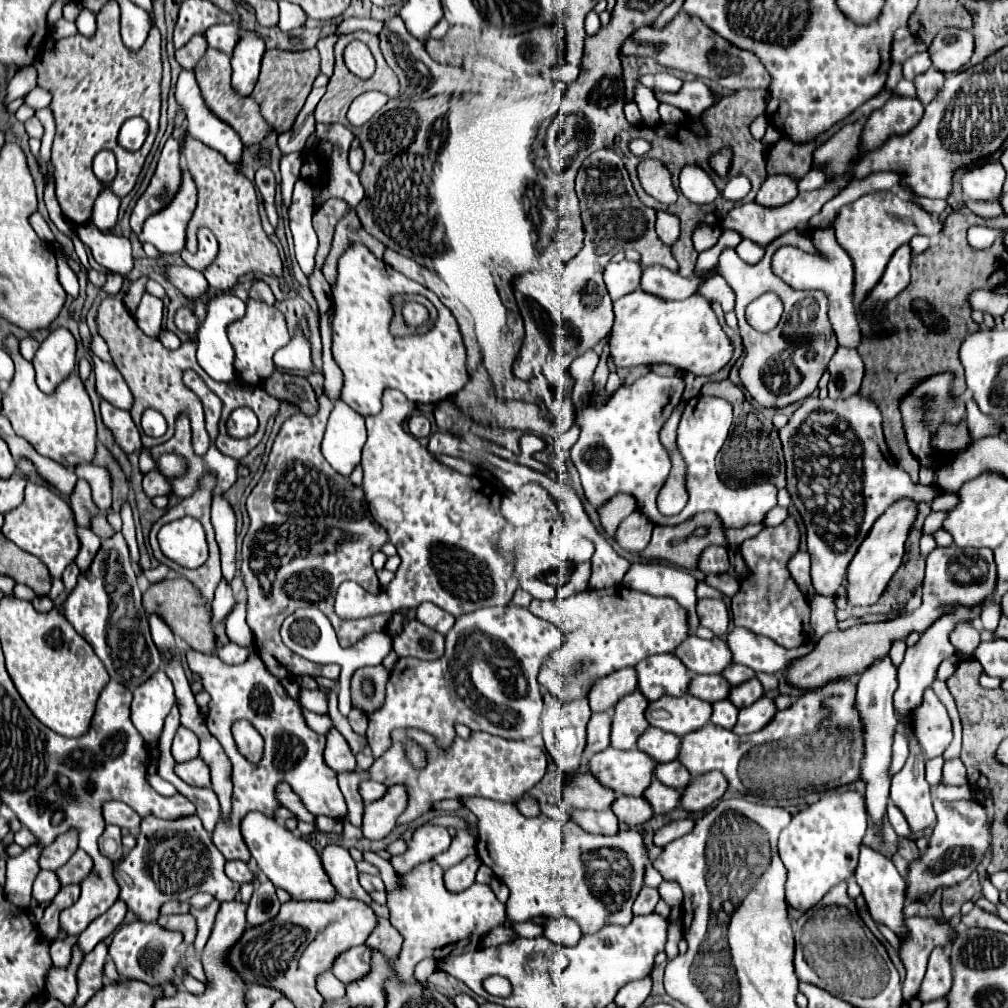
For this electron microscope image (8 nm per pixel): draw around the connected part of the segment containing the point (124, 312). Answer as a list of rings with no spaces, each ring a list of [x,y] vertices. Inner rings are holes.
[[[106,296],[102,302],[100,302],[100,308],[98,308],[98,314],[96,314],[96,324],[98,324],[98,334],[106,340],[108,348],[110,348],[110,356],[112,356],[112,362],[116,364],[116,368],[120,370],[120,374],[124,376],[126,384],[130,386],[132,394],[134,394],[134,406],[130,410],[132,414],[132,420],[136,422],[138,430],[140,430],[141,441],[144,446],[156,446],[157,444],[165,443],[165,439],[172,438],[175,433],[175,424],[178,414],[188,414],[190,418],[190,426],[192,426],[192,448],[198,456],[204,456],[210,448],[210,438],[208,438],[208,432],[204,428],[204,410],[202,406],[198,406],[198,396],[188,390],[182,382],[182,374],[186,370],[194,370],[198,372],[198,376],[206,382],[206,386],[222,400],[224,404],[224,412],[222,412],[222,418],[220,418],[220,434],[216,438],[216,448],[230,456],[230,458],[244,458],[250,450],[256,448],[256,444],[262,440],[264,436],[264,430],[266,430],[266,424],[268,424],[268,418],[272,414],[278,412],[278,406],[280,402],[268,394],[262,386],[254,386],[254,384],[246,384],[246,382],[240,382],[240,380],[234,380],[232,384],[220,384],[220,382],[214,382],[212,378],[208,378],[208,374],[204,374],[204,370],[198,366],[196,362],[196,348],[198,348],[198,342],[196,340],[186,340],[178,350],[168,350],[162,346],[162,342],[158,338],[150,338],[146,336],[134,316],[130,314],[130,310],[124,306],[124,302],[120,298],[112,298],[112,296]],[[250,388],[256,388],[256,416],[260,418],[260,426],[258,426],[258,432],[250,438],[242,438],[242,440],[234,440],[228,432],[226,432],[226,422],[230,418],[230,414],[240,408],[240,406],[246,406],[244,404],[244,396],[250,394]],[[146,408],[154,408],[158,410],[160,414],[164,414],[168,425],[167,432],[164,436],[159,438],[152,438],[142,434],[142,428],[140,428],[140,416]]]

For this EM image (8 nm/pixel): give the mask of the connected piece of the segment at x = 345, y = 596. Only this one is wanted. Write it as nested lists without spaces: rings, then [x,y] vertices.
[[[386,390],[382,396],[382,412],[366,418],[368,440],[362,448],[362,468],[364,468],[364,492],[370,506],[372,518],[384,526],[390,534],[390,542],[398,548],[402,564],[396,578],[382,590],[382,596],[366,592],[356,582],[342,582],[336,594],[336,614],[344,620],[368,618],[376,614],[392,614],[398,608],[416,608],[422,602],[432,602],[452,616],[474,612],[486,606],[506,606],[510,604],[518,580],[514,568],[498,554],[494,542],[498,530],[504,528],[506,520],[500,512],[498,492],[480,476],[464,476],[446,464],[438,462],[412,434],[402,428],[402,422],[412,414],[414,404],[398,390]]]

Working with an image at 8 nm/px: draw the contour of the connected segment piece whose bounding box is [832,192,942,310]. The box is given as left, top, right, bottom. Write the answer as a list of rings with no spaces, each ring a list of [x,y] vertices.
[[[872,192],[862,196],[860,200],[846,204],[840,208],[838,220],[834,220],[834,230],[838,222],[838,242],[840,246],[850,254],[854,262],[854,306],[856,310],[866,300],[870,290],[876,286],[876,280],[882,278],[888,260],[892,258],[894,250],[906,242],[914,234],[938,234],[942,224],[934,222],[928,212],[924,212],[920,206],[904,200],[902,196],[894,192]]]

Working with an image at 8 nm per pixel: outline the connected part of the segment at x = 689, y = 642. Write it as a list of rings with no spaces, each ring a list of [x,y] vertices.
[[[696,634],[688,636],[672,654],[678,656],[692,674],[720,674],[720,670],[732,662],[732,654],[728,654],[722,638],[702,640]]]

